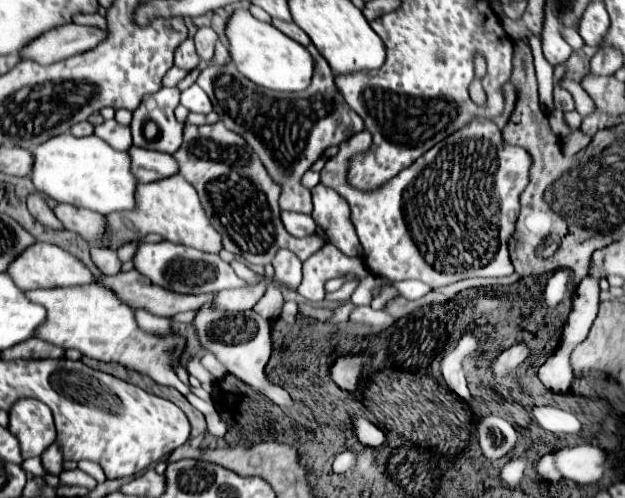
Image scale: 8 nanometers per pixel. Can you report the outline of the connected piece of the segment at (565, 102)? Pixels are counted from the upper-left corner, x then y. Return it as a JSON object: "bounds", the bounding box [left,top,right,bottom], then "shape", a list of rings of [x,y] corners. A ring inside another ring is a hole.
{"bounds":[553,87,575,113],"shape":[[[555,87],[553,101],[555,101],[555,109],[561,111],[561,113],[567,113],[567,111],[573,111],[575,109],[572,95],[567,93],[565,89],[561,89],[561,87]]]}

